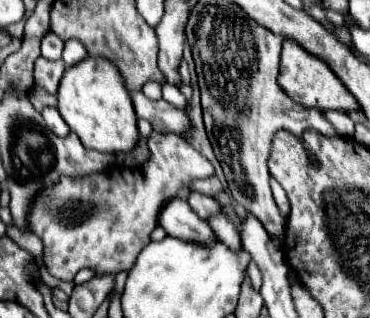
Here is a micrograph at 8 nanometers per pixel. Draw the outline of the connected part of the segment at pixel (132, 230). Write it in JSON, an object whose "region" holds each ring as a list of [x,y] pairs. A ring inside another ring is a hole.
{"region":[[[152,132],[146,144],[150,158],[132,176],[92,174],[88,176],[90,188],[86,186],[86,194],[84,178],[60,178],[60,182],[36,196],[28,222],[30,230],[44,242],[44,264],[52,276],[74,280],[82,268],[94,270],[96,276],[130,270],[158,226],[162,206],[172,198],[186,200],[194,180],[214,176],[214,166],[182,136]]]}

